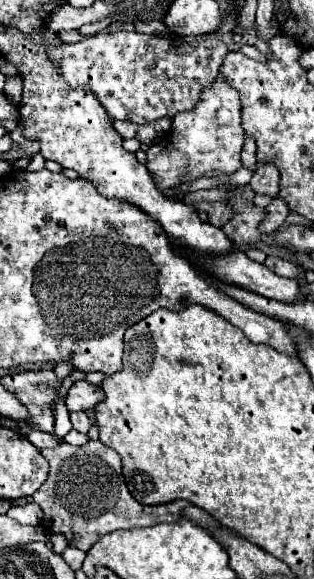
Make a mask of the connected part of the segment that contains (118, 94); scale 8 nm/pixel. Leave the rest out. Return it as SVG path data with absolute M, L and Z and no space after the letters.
M46 27L34 29L26 35L34 43L46 47L50 61L54 63L54 67L60 69L60 75L70 89L88 89L102 103L104 111L114 121L132 121L138 125L154 123L162 117L174 117L178 113L190 111L198 103L202 89L210 87L216 81L222 59L229 52L228 45L218 39L184 41L158 35L144 35L138 31L104 31L94 37L86 37L78 43L58 43L58 45L48 43Z

